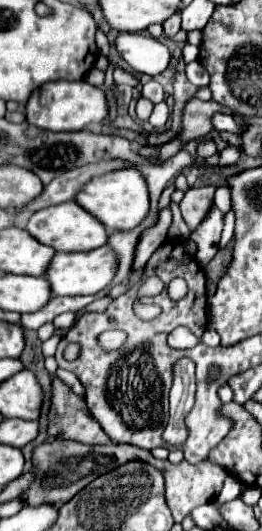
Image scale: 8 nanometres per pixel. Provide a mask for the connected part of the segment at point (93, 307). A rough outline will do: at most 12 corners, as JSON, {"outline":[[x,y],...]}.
{"outline":[[109,296],[93,301],[76,314],[73,326],[86,312],[104,312],[113,299]]}

